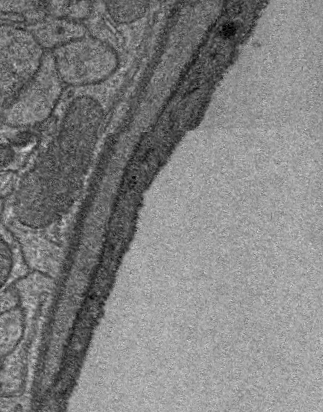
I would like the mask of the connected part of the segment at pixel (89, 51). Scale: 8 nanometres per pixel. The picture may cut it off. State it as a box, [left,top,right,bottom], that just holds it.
[55,35,117,85]

